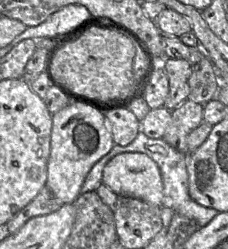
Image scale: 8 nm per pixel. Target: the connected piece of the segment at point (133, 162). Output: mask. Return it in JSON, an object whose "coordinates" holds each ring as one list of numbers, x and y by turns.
{"coordinates":[[122,153,103,169,102,184,119,196,163,207,163,181,158,165,143,153]]}

